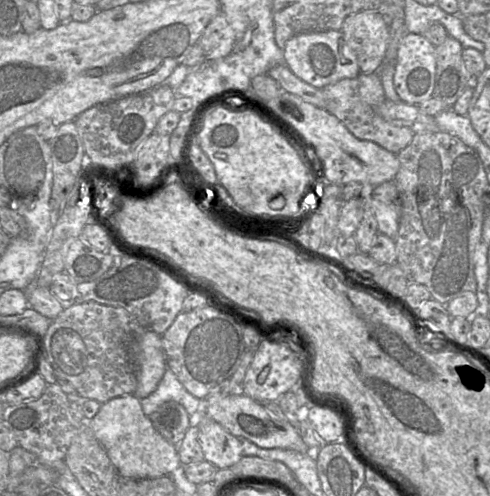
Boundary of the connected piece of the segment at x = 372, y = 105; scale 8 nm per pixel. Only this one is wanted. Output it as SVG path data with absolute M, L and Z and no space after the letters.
M360 73L355 78L341 79L321 90L325 110L335 116L357 139L373 142L396 155L412 141L414 133L409 128L391 125L377 114L377 107L386 100L378 73Z

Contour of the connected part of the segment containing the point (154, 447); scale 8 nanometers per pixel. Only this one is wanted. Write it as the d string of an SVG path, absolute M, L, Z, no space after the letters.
M135 395L119 396L101 404L95 417L87 422L122 477L153 479L170 476L182 465L177 447L158 433L149 417L144 414L141 400Z

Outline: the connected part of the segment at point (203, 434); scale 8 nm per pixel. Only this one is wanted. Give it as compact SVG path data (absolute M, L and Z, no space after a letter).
M200 414L194 424L198 427L198 438L205 460L217 469L230 468L244 456L240 439L210 417Z

